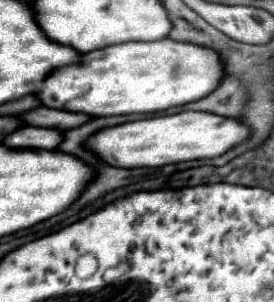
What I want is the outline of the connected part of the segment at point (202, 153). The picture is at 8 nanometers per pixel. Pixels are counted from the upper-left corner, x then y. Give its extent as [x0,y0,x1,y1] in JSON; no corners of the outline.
[87,111,249,167]

